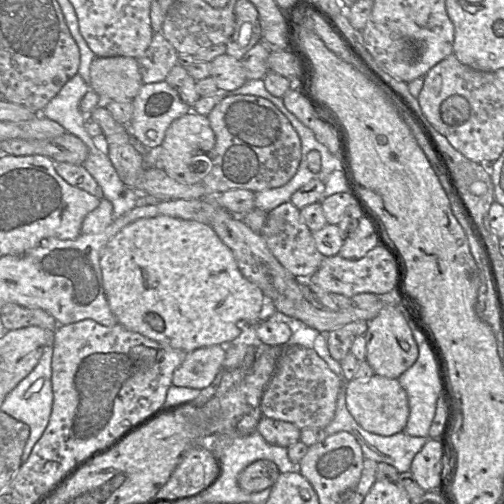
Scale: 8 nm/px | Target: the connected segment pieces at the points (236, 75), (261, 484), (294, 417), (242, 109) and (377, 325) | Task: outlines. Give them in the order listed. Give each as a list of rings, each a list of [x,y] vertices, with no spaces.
[[[228,54],[213,59],[210,70],[220,92],[238,89],[247,81],[241,61]]]
[[[257,460],[248,465],[238,477],[239,487],[247,493],[256,493],[271,488],[280,475],[275,463]]]
[[[288,343],[283,346],[274,373],[261,400],[263,416],[290,422],[299,429],[322,428],[333,420],[343,379],[336,375],[313,348]]]
[[[254,95],[224,96],[207,115],[215,134],[212,168],[201,184],[213,196],[231,189],[259,192],[283,186],[301,161],[301,140],[287,117],[269,100]]]
[[[385,306],[376,317],[368,321],[368,329],[364,334],[366,361],[376,375],[398,379],[417,360],[418,346],[408,321],[398,306]]]

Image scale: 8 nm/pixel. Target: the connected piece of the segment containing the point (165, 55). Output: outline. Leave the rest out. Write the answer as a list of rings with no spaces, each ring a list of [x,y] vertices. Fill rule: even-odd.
[[[162,31],[154,33],[147,50],[137,58],[142,82],[149,84],[165,81],[177,62],[178,53],[165,39]]]

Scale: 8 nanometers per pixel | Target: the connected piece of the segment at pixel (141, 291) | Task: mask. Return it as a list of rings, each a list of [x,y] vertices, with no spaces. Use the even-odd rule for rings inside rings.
[[[156,216],[135,220],[124,226],[106,243],[101,252],[100,267],[105,294],[110,309],[115,315],[118,324],[152,340],[186,352],[190,352],[201,347],[228,345],[233,341],[241,339],[244,335],[247,335],[246,327],[251,327],[277,312],[275,309],[270,309],[263,291],[242,275],[232,251],[222,242],[213,228],[209,224],[194,220],[184,220],[171,216]]]

